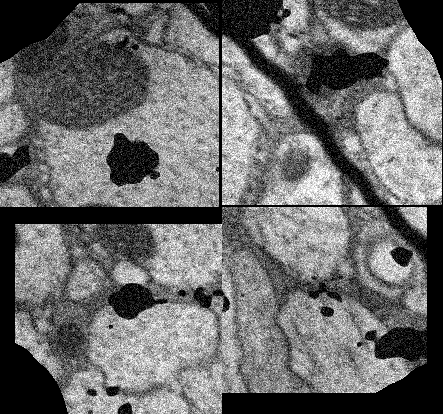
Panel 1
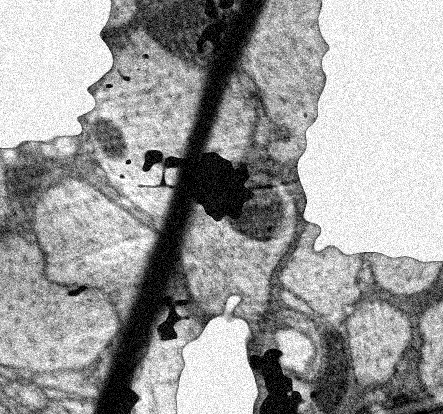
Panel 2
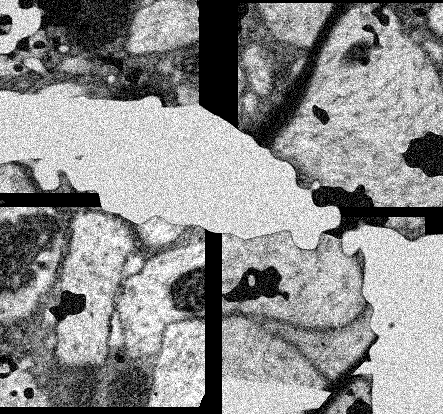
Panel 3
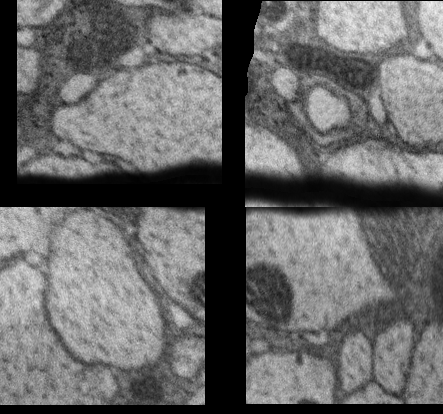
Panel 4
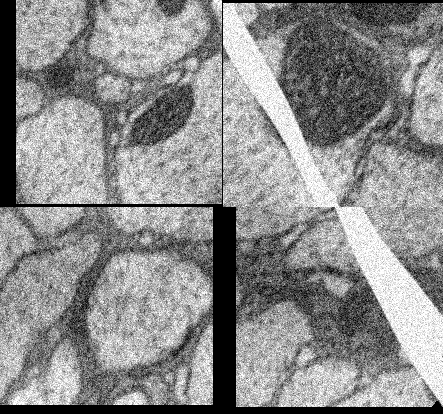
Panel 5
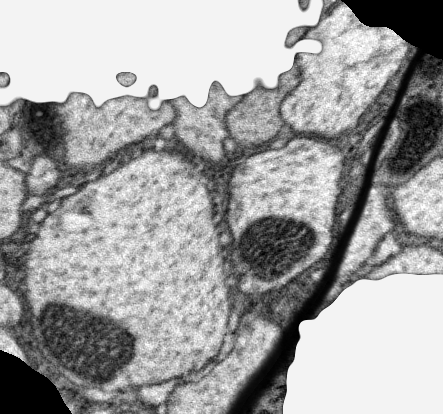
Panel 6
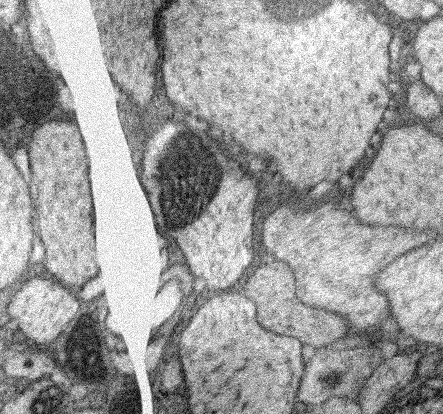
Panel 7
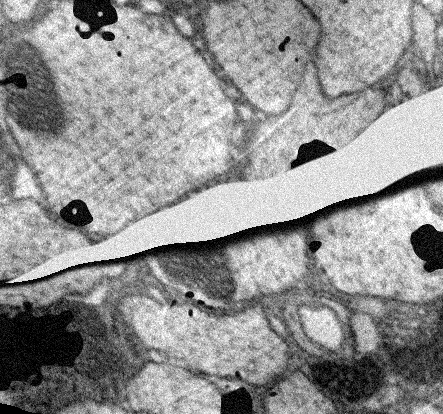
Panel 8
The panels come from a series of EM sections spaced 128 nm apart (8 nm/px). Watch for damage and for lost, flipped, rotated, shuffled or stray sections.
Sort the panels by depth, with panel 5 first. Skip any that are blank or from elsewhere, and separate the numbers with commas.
5, 4, 1, 2, 6, 8, 7, 3

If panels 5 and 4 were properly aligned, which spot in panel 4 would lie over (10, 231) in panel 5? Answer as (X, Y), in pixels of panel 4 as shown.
(12, 217)

